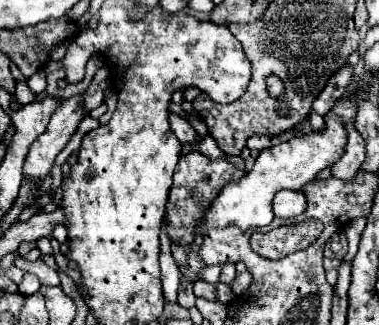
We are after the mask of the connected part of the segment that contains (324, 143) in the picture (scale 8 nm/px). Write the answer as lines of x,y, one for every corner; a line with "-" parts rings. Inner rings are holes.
350,103
334,105
326,113
326,131
324,133
300,133
300,135
292,137
290,141
284,141
284,143
278,143
270,149
260,151
252,171
246,173
236,183
228,183
220,191
220,195
214,199
214,203
210,205
210,211
206,213
206,217
202,217
202,223
196,227
194,241
188,245
186,265
178,263
180,287
186,289
188,283
200,281
200,275
202,275
206,263
202,263
202,257
198,255
198,251
200,251
202,239
208,231
226,229
230,225
236,225
240,231
256,229
258,225
268,225
274,219
272,199
280,189
294,189
294,191
302,189
304,183
310,183
322,169
330,167
336,159
342,157
342,151
346,145
346,129
342,123
348,119
354,119
354,117
356,117
354,105
350,105

